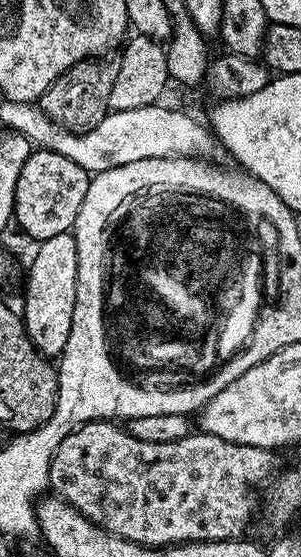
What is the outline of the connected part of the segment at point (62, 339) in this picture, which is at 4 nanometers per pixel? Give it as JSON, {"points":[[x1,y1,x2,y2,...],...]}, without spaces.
{"points":[[72,232,55,235,38,244,25,283,22,321,28,337,38,351,49,359,62,356,65,343,76,324,77,259,76,238]]}

